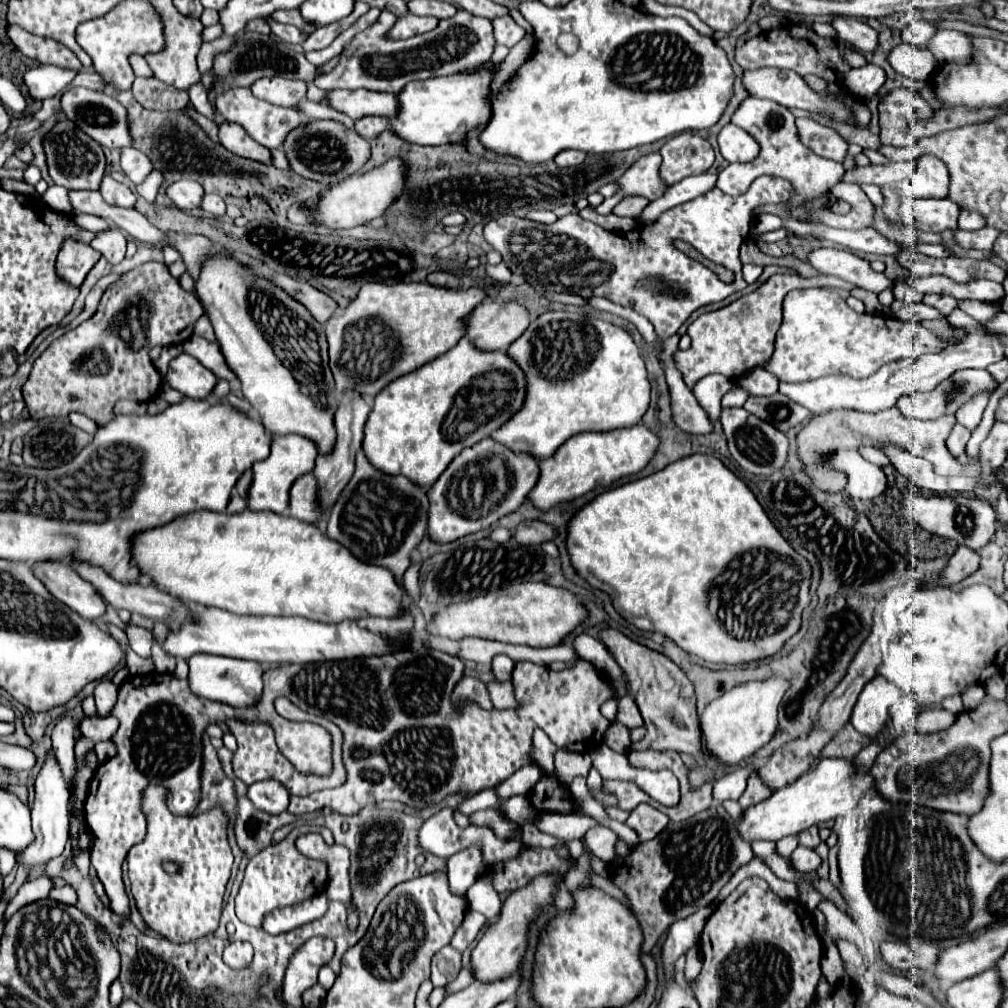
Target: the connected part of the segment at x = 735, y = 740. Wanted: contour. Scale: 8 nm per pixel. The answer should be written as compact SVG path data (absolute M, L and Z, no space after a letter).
M771 676L767 680L755 680L739 684L731 690L727 690L721 698L713 700L705 712L701 714L701 730L707 750L715 756L717 762L707 764L707 768L691 768L689 780L693 786L701 786L703 782L713 782L713 776L717 776L725 766L737 764L739 760L753 756L759 748L763 748L777 730L777 706L789 690L789 682L779 676Z

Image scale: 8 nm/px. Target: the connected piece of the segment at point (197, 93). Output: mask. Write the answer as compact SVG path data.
M201 80L189 90L189 98L191 98L191 106L193 106L197 112L201 112L203 116L211 118L211 120L217 122L217 124L223 122L223 116L221 116L221 114L213 114L213 108L211 108L211 104L209 104L209 100L207 100L207 90L203 90L203 82L201 82Z

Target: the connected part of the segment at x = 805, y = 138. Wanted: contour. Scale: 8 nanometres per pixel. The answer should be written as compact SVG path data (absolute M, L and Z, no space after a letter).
M797 118L797 134L803 146L817 156L843 162L847 158L847 142L829 126L823 126L811 118Z

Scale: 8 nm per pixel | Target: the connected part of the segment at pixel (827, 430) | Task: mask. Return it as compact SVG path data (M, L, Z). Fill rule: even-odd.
M893 406L889 410L883 410L883 412L875 412L875 414L865 414L865 412L855 412L855 410L831 410L831 412L825 412L825 414L819 414L817 418L813 418L799 432L797 446L799 446L799 456L805 462L805 472L813 478L815 486L819 486L825 492L843 492L843 488L845 488L843 474L829 472L823 466L821 460L823 460L823 456L827 452L833 452L837 448L853 448L853 450L857 450L861 444L875 446L877 442L891 442L891 444L903 446L911 454L929 460L937 474L943 474L943 476L971 474L973 478L977 478L979 474L983 474L983 466L979 466L979 464L963 464L947 450L945 442L947 442L947 438L951 434L953 426L955 426L955 418L953 416L941 416L937 420L913 420L913 418L909 420L909 418L903 416L903 412L897 406Z

